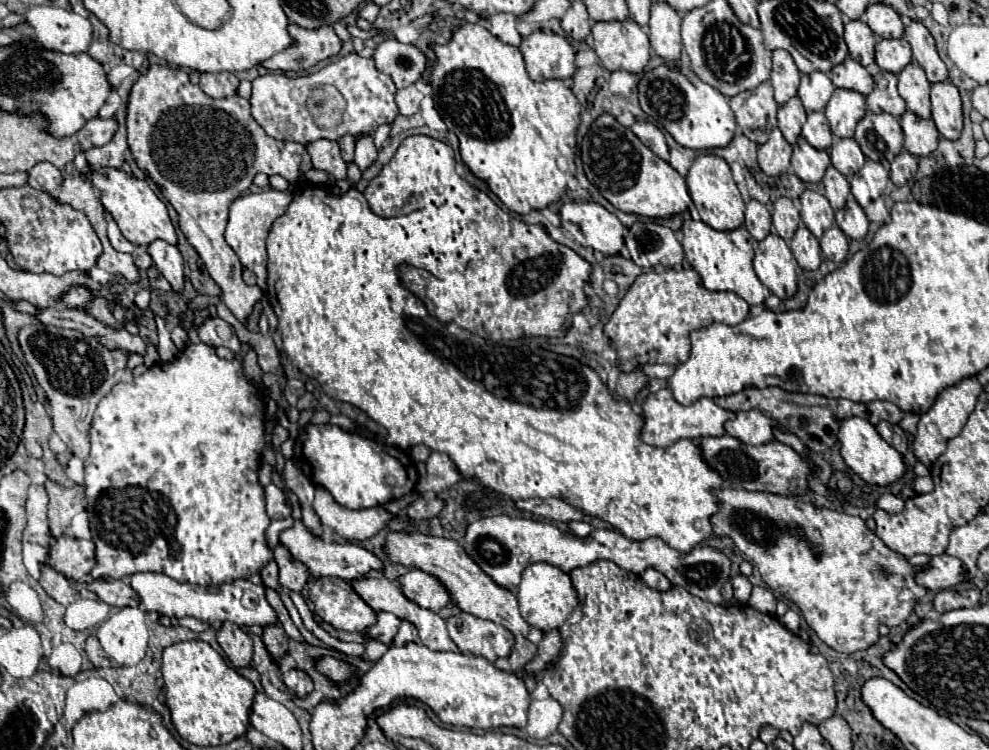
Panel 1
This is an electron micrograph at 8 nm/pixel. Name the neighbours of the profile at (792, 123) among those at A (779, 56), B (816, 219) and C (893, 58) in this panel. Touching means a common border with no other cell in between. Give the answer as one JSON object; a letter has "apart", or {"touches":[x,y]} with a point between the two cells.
{"A":{"touches":[788,100]},"B":"apart","C":"apart"}

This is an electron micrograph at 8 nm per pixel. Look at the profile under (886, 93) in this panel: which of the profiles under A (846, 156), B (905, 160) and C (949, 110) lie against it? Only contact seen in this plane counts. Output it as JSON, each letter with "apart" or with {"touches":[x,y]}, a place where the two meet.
{"A":"apart","B":"apart","C":"apart"}

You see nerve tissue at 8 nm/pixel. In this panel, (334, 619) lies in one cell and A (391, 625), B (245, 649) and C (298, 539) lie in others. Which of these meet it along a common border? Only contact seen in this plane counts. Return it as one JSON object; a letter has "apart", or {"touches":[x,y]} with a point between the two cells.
{"A":{"touches":[373,623]},"B":"apart","C":{"touches":[332,577]}}

